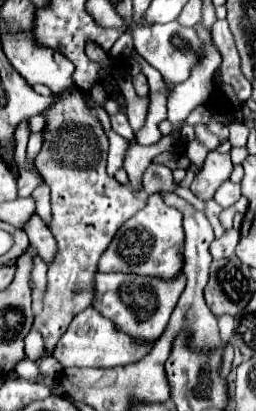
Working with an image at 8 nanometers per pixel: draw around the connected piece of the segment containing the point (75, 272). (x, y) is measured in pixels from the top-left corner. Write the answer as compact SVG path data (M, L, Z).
M77 87L65 89L61 99L47 107L43 115L43 147L35 157L35 167L51 187L49 229L57 241L57 253L49 263L43 309L33 321L47 349L45 355L35 361L37 365L51 355L53 345L57 345L61 333L69 327L69 321L91 305L97 261L105 251L105 245L113 239L113 233L145 207L145 201L137 197L129 185L122 185L115 177L107 175L107 135Z

